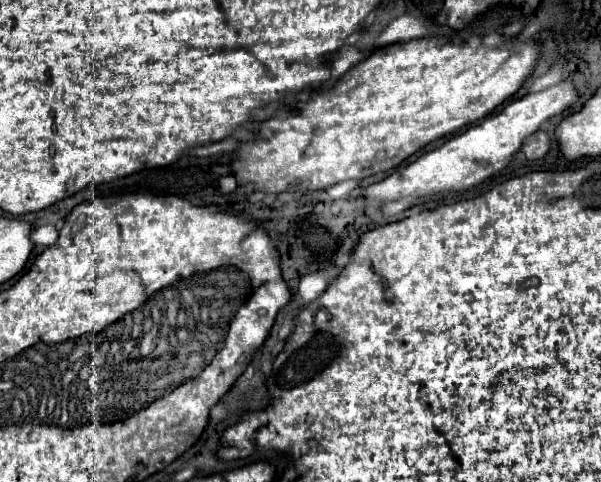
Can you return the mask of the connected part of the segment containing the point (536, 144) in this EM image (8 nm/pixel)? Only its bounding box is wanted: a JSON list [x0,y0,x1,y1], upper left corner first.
[520,130,550,160]

